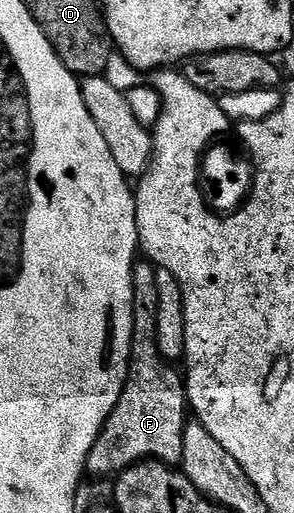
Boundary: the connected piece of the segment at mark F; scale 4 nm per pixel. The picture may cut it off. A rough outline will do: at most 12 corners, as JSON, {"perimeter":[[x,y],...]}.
{"perimeter":[[133,263],[133,350],[85,468],[183,460],[187,382],[155,336],[158,267]]}

